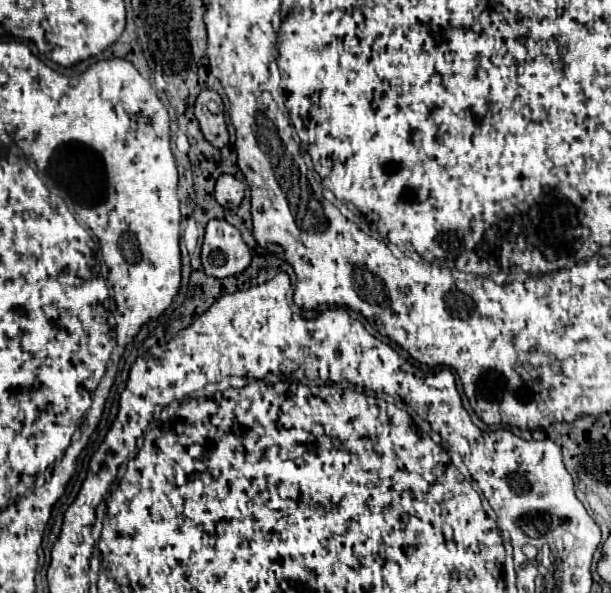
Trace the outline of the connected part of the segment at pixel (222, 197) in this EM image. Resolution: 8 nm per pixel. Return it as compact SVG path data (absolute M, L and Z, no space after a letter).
M222 174L218 180L216 180L216 190L214 190L214 198L220 206L224 208L238 208L242 198L244 198L244 184L240 180L236 180L234 176L230 174Z

